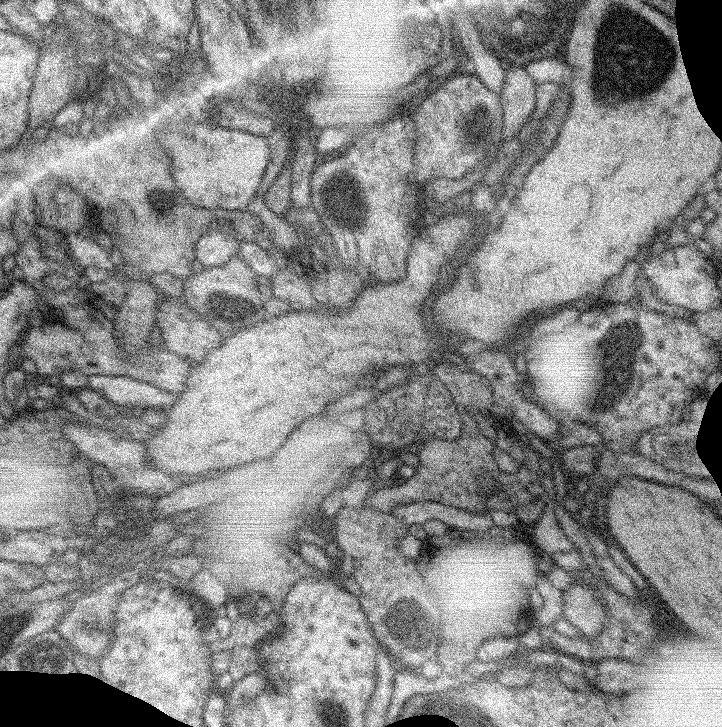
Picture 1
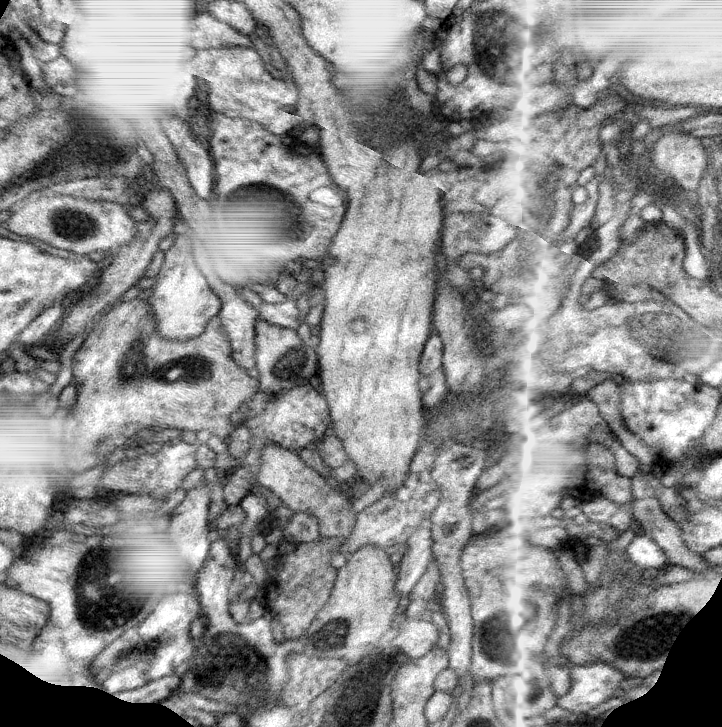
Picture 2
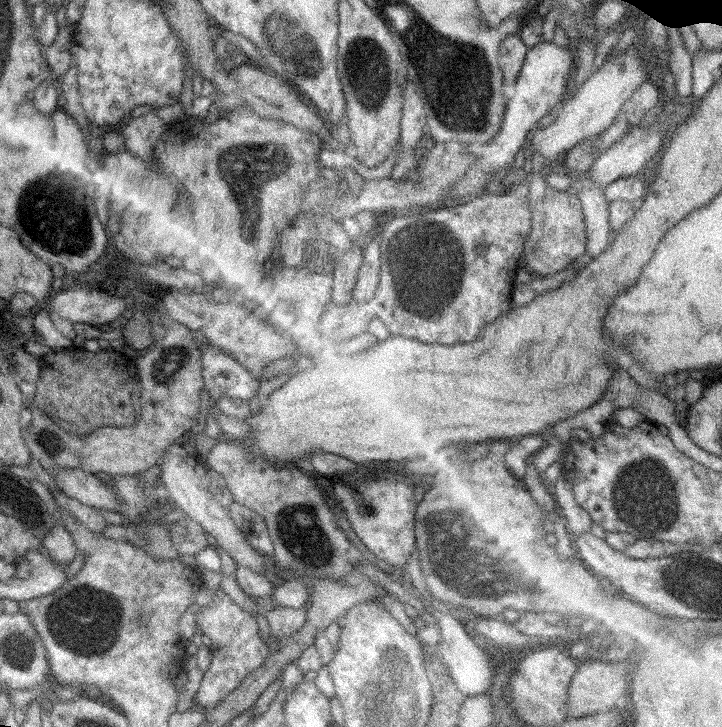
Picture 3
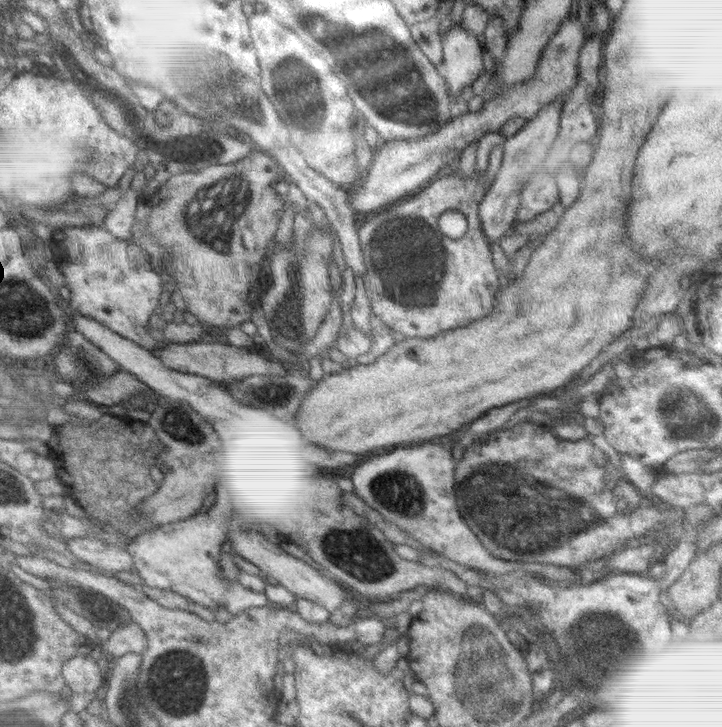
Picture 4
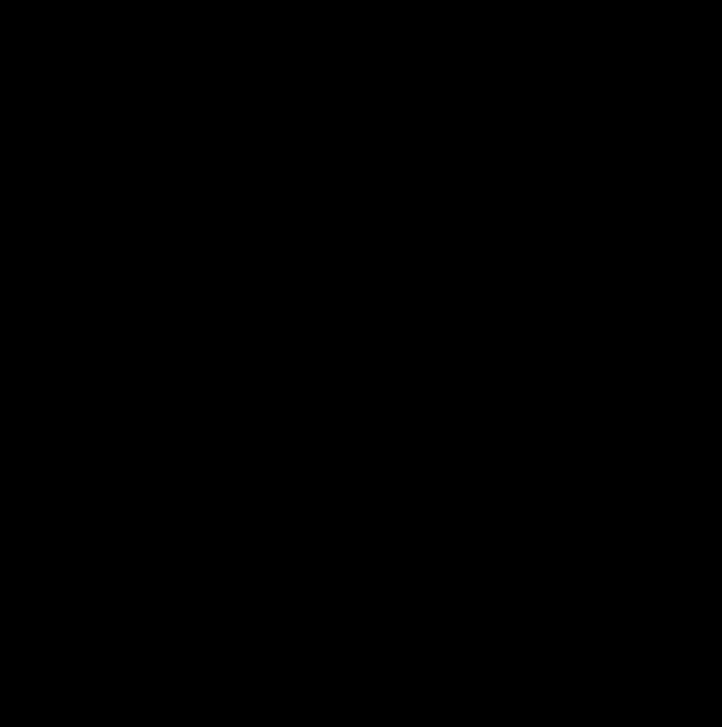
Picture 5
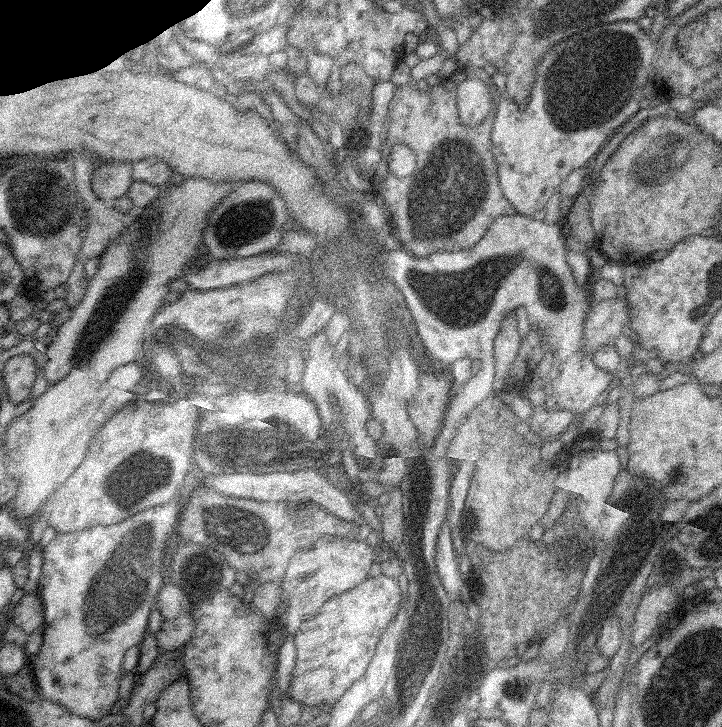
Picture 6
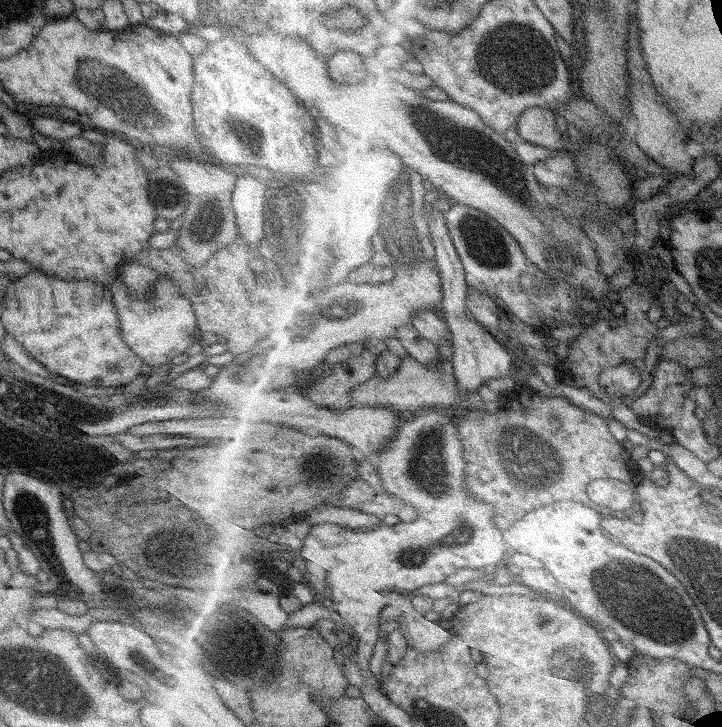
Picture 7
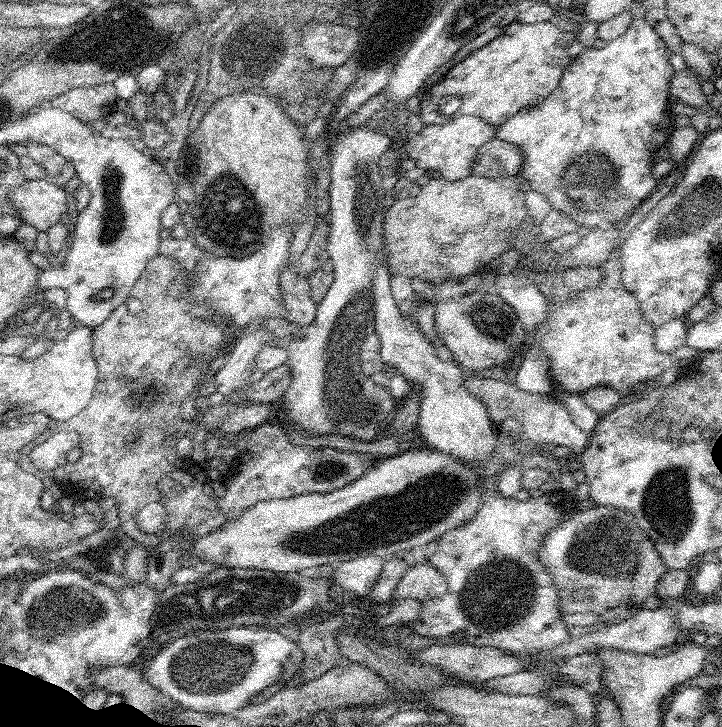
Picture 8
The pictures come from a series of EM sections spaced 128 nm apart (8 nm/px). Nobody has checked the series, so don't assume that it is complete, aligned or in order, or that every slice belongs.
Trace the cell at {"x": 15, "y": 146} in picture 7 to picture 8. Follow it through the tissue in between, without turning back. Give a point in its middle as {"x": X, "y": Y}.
{"x": 686, "y": 87}

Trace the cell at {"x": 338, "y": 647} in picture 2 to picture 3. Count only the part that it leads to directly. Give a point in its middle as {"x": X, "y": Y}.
{"x": 170, "y": 372}

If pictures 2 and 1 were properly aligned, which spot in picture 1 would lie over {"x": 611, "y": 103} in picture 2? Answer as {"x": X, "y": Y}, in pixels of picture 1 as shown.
{"x": 602, "y": 505}

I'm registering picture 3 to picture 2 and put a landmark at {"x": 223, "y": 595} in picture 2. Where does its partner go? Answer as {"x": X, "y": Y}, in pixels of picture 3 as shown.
{"x": 61, "y": 316}

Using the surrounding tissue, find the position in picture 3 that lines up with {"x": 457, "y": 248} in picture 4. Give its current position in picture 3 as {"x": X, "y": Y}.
{"x": 476, "y": 272}

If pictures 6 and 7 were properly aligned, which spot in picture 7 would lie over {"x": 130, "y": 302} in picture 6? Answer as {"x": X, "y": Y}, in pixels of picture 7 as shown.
{"x": 415, "y": 130}

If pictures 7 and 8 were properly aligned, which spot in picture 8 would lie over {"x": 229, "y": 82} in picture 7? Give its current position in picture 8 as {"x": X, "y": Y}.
{"x": 625, "y": 340}

